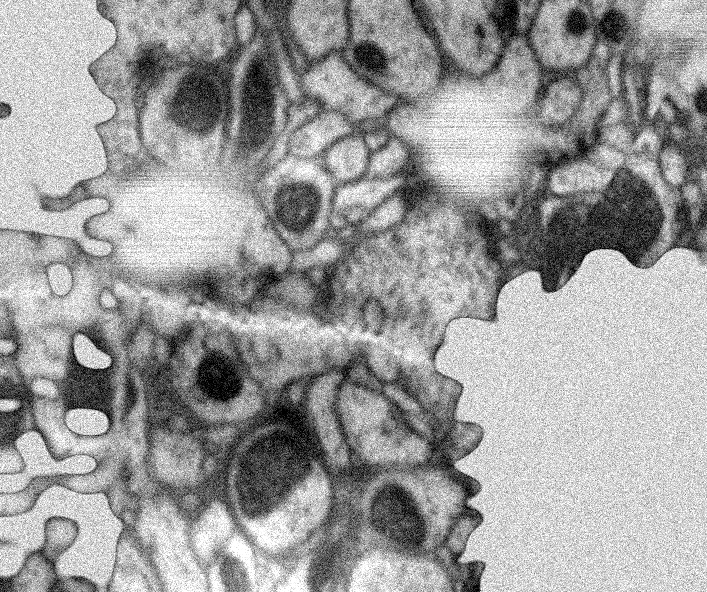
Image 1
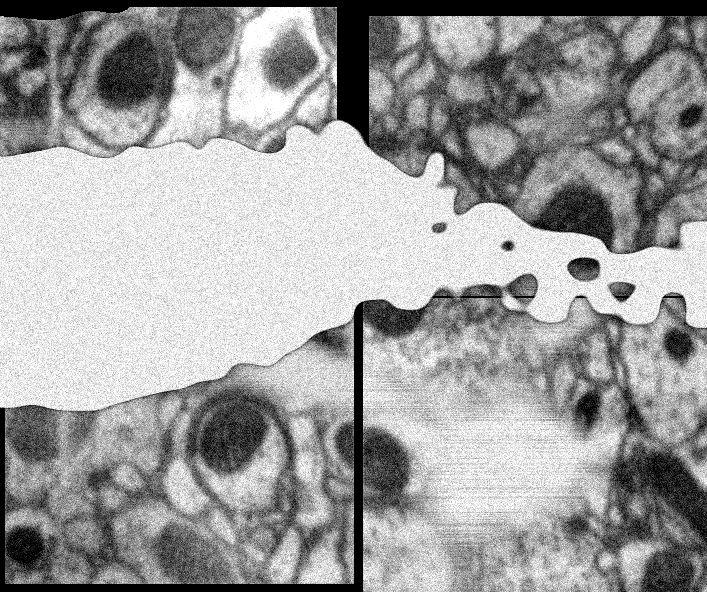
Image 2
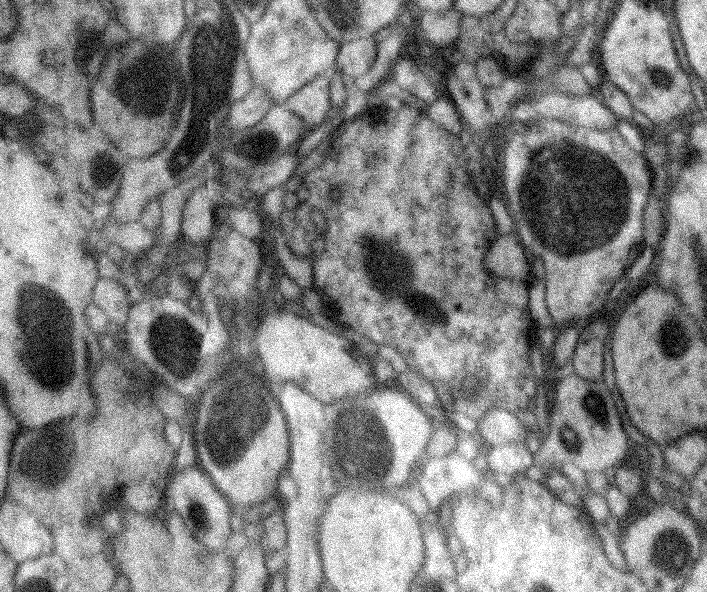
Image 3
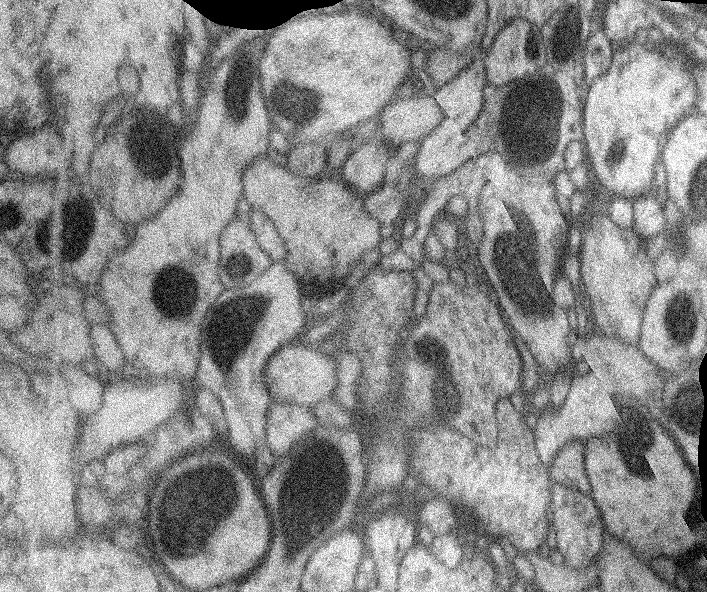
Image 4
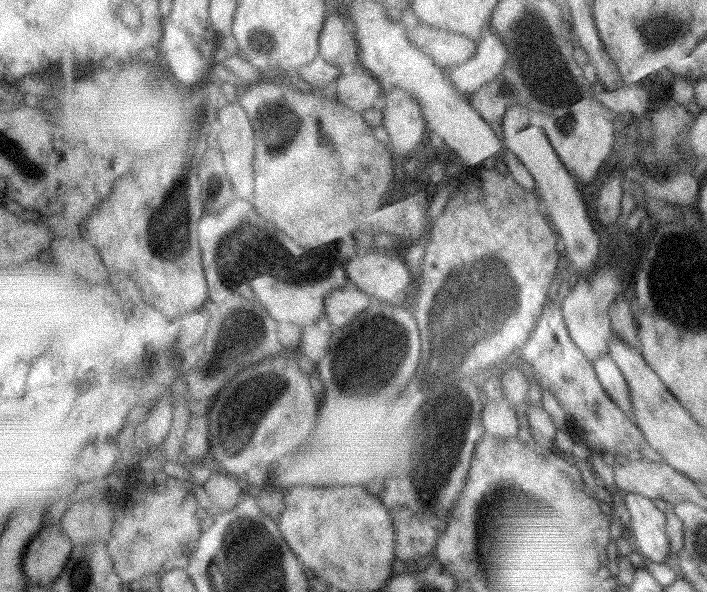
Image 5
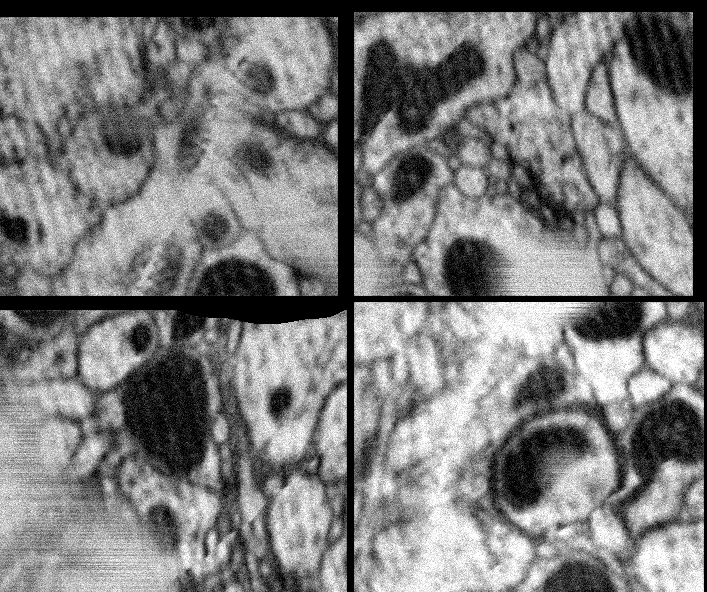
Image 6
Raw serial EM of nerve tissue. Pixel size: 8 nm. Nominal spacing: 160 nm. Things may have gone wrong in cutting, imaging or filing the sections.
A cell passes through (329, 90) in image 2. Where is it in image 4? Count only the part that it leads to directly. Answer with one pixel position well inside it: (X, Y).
(267, 230)

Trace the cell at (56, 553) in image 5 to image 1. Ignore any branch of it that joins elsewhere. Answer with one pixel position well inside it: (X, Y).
(30, 580)

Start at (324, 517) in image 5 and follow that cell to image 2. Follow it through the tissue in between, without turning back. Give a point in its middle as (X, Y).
(402, 572)

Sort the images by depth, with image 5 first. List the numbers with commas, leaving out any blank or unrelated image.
5, 6, 4, 1, 3, 2

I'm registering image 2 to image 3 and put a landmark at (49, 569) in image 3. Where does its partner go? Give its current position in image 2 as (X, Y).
(35, 535)

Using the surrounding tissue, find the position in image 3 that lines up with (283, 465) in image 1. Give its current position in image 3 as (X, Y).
(242, 409)

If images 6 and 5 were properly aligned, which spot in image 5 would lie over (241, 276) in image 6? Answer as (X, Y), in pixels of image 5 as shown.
(246, 234)

